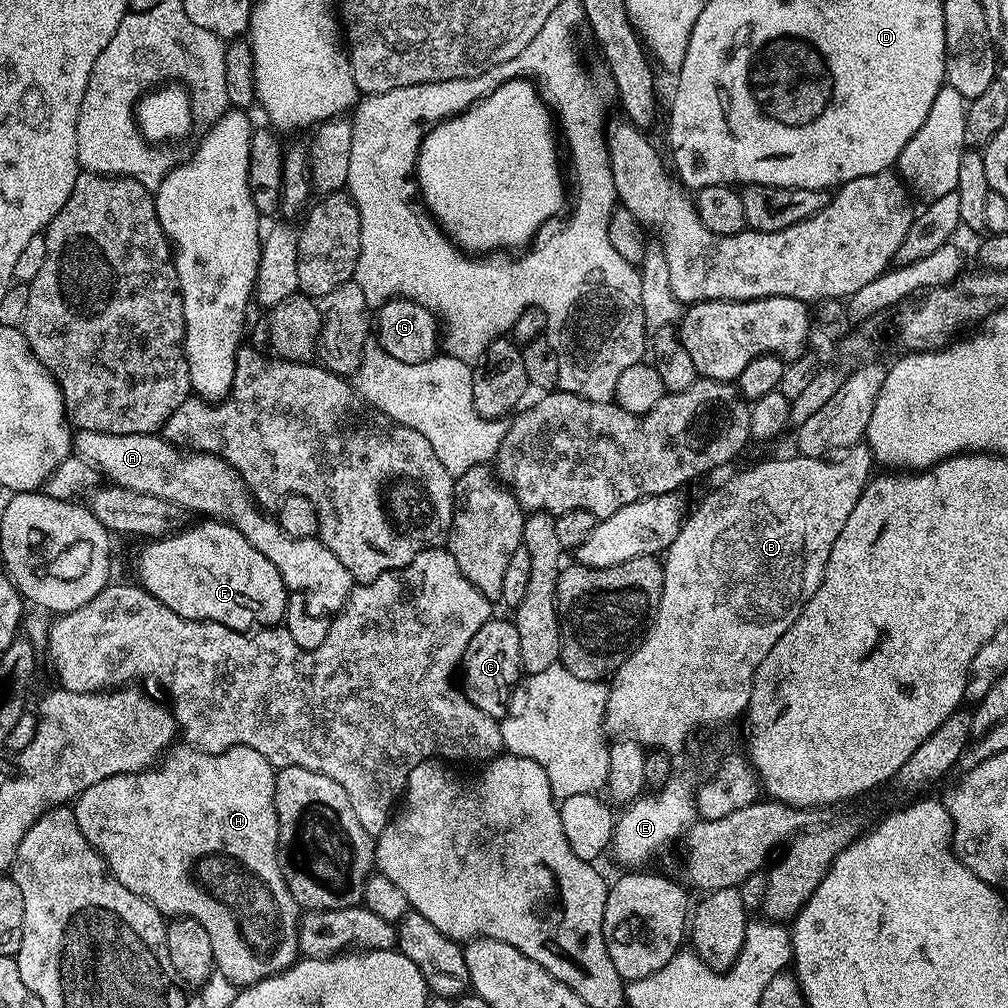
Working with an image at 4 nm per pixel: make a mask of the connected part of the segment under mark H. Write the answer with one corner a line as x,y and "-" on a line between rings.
241,744
228,752
219,752
217,756
199,750
187,751
180,752
177,756
169,755
163,761
164,768
157,767
155,770
143,772
121,772
119,776
111,776
90,786
74,801
76,821
82,834
90,842
90,846
94,846
100,851
100,857
108,863
108,871
114,878
118,878
118,882
122,882
122,886
126,886
126,890
149,900
165,917
196,919
206,928
207,933
210,934
213,957
216,959
219,975
225,976
231,984
237,986
257,984
266,978
285,972
296,963
301,955
300,918
302,909
286,886
286,878
280,865
278,851
280,835
278,834
278,814
274,806
277,769
273,768
271,762
266,758
262,758
262,754
258,754
258,750
250,750

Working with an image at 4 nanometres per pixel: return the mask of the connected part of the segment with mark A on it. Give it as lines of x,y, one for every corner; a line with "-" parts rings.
83,430
75,433
74,452
111,483
169,500
177,509
189,508
192,512
201,512
201,517
233,524
254,550
266,554
266,558
278,566
278,574
282,574
289,593
303,596
310,614
327,617
344,609
354,587
354,576
343,559
333,549
332,553
320,538
294,538
283,532
279,523
273,517
271,520
268,517
271,515
265,514
253,500
242,477
219,456
182,454
181,449
163,435
150,432
106,434

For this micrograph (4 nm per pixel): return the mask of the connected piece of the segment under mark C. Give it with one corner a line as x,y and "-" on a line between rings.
493,618
487,620
482,626
482,630
478,630
478,634
474,634
474,638
470,638
470,646
466,646
466,654
462,661
462,687
464,693
470,698
470,702
474,702
474,706
478,706
478,710
482,710
482,714
501,721
505,716
509,715
508,703
512,700
512,691
515,690
520,676
522,680
518,630
515,623
511,619
499,620
499,618

